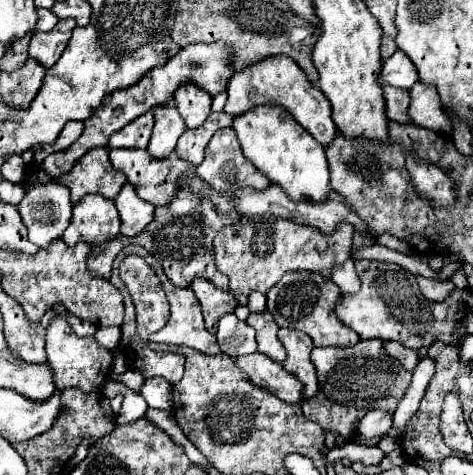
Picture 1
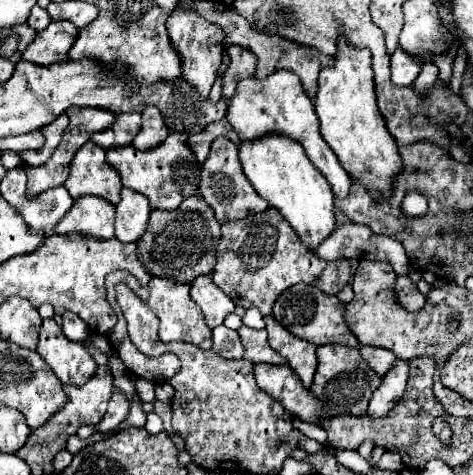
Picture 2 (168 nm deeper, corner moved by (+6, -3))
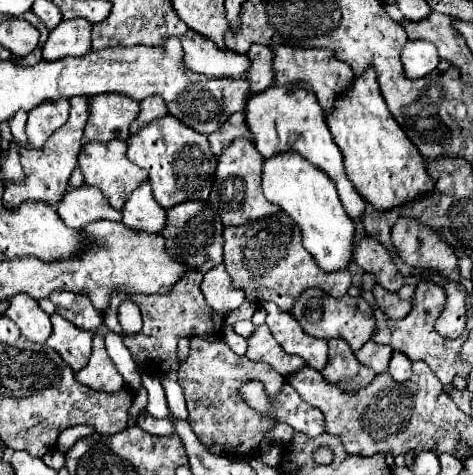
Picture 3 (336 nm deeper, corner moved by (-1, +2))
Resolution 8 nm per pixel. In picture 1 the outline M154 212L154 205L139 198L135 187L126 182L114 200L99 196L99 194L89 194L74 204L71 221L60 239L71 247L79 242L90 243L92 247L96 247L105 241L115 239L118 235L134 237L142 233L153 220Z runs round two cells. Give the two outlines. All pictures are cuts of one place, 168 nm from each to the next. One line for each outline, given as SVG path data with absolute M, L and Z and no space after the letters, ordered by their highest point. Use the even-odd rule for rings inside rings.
M129 182L123 184L120 193L114 197L114 202L120 215L120 235L139 235L153 220L154 205L139 198L135 187Z
M89 194L74 204L71 221L60 239L71 247L79 242L96 247L120 235L120 226L114 200Z

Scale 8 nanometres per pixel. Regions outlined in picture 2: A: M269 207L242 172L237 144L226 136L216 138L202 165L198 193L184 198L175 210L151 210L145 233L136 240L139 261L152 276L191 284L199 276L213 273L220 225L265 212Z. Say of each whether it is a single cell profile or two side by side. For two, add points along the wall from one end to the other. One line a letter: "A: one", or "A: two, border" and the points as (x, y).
A: two, border (199, 192), (210, 208), (220, 224)

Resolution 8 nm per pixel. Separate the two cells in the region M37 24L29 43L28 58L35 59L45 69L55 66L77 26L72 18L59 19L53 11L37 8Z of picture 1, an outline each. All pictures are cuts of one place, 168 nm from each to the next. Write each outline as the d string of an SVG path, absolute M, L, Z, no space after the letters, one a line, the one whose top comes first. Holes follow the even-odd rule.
M37 8L37 16L36 30L41 32L51 31L60 20L53 14L53 11L45 8Z
M72 18L60 19L51 31L34 30L29 43L28 58L35 59L45 69L55 66L71 39L72 31L77 26Z

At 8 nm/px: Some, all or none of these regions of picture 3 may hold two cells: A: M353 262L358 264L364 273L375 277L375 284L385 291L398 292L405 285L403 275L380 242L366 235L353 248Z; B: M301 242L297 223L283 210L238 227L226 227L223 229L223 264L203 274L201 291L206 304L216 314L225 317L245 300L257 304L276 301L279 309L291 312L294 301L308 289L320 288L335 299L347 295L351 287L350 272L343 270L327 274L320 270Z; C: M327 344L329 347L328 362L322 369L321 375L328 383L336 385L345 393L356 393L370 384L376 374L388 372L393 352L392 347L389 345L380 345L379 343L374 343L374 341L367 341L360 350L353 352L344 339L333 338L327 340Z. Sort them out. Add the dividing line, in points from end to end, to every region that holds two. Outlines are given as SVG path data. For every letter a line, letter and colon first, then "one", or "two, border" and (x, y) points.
A: one
B: two, border (223, 263), (232, 284), (243, 292), (246, 299)
C: two, border (354, 352), (353, 354), (363, 364), (369, 366), (376, 373)

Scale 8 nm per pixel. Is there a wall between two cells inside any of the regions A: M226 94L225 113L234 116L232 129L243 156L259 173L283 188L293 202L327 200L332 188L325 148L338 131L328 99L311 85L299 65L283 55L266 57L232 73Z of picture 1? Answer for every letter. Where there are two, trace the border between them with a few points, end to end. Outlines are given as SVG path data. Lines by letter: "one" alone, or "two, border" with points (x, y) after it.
A: two, border (234, 116), (260, 104), (282, 106), (324, 148)

